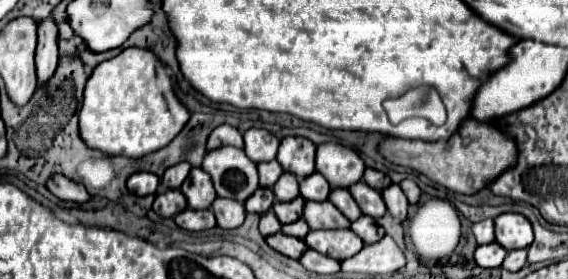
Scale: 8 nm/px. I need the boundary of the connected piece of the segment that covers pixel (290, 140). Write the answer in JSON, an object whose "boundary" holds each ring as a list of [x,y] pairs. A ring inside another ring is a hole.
{"boundary":[[[284,137],[278,147],[278,163],[296,177],[308,177],[314,171],[316,145],[306,137]]]}

